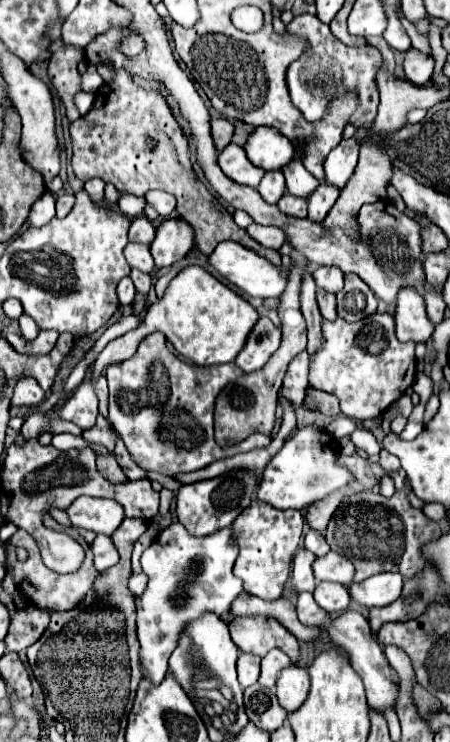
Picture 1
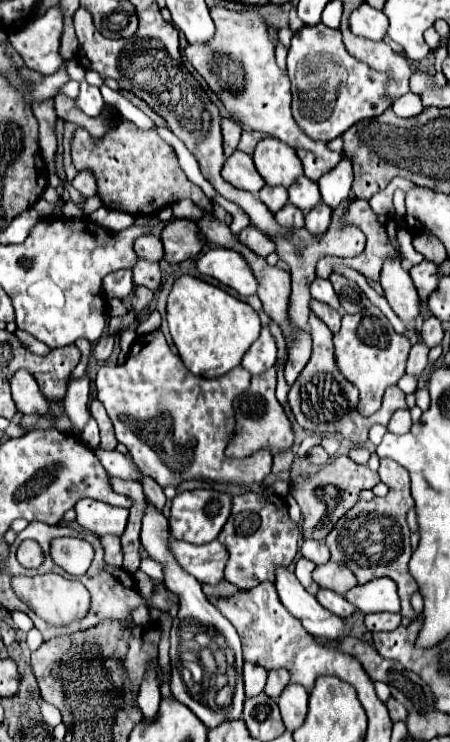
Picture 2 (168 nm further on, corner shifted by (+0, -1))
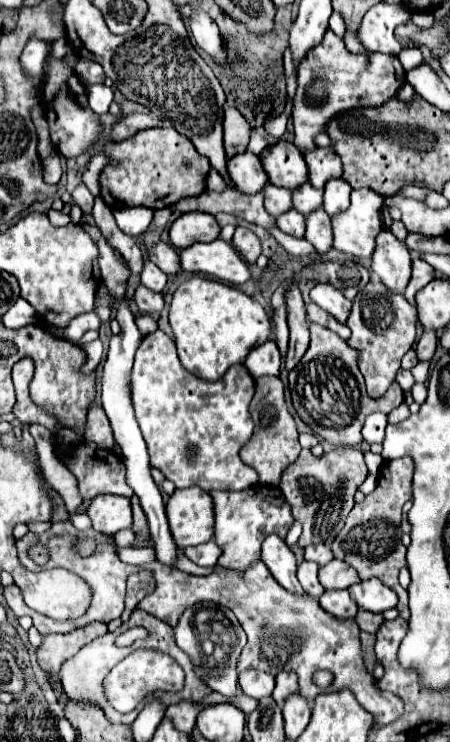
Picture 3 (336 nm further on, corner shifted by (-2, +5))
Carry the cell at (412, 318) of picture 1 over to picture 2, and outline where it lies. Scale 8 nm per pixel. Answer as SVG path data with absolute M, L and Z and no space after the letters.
M387 259L383 263L379 283L391 309L403 323L411 323L419 317L421 301L417 299L417 289L413 287L413 279L409 271L403 269L399 259Z

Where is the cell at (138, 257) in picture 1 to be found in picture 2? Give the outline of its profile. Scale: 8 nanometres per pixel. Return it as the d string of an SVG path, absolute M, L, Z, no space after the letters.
M137 259L133 267L133 281L135 285L143 285L149 289L157 289L161 285L161 269L159 263L149 263L147 259Z

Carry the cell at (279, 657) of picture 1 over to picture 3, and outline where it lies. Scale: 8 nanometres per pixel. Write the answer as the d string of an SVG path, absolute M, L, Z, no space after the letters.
M279 673L277 675L277 685L275 685L275 691L273 691L273 699L277 701L277 705L283 705L285 699L289 695L297 693L297 677L295 673Z

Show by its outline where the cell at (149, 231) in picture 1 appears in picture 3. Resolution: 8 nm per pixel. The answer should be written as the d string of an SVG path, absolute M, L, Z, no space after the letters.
M159 241L151 251L149 251L149 259L161 269L161 271L165 271L165 273L169 273L169 275L173 275L173 273L177 273L179 271L179 255L175 253L175 249L173 247L169 247L167 243L163 243L163 241Z

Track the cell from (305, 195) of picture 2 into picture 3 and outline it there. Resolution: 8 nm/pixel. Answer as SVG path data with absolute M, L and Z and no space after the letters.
M303 183L299 189L293 191L293 207L303 213L309 215L311 211L319 209L323 205L323 191L315 189L309 183Z

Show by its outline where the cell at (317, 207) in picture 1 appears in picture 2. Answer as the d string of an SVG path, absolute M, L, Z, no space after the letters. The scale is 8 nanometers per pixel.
M323 201L317 203L317 207L313 207L307 215L305 215L305 227L311 231L311 233L325 233L327 227L329 227L329 221L331 221L331 207Z

